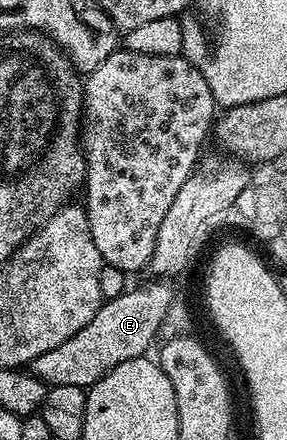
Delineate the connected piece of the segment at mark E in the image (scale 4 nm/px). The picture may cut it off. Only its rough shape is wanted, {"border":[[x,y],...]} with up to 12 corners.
{"border":[[160,279],[105,300],[28,365],[48,387],[88,389],[141,358],[174,290]]}

